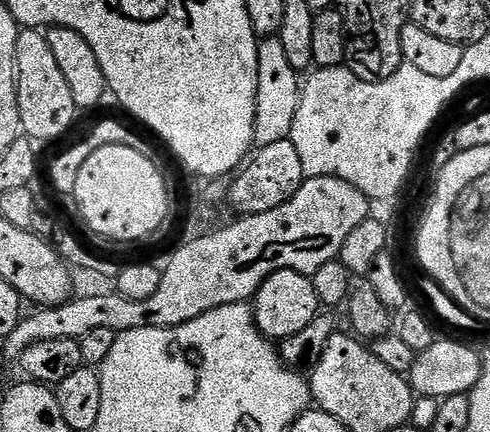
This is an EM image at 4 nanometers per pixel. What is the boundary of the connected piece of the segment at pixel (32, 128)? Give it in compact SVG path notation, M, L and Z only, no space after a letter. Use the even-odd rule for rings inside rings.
M40 29L21 30L16 42L16 92L20 110L20 126L23 134L33 141L60 139L72 127L78 115L74 97L70 97L70 85L58 69L58 61L50 49L47 34Z

